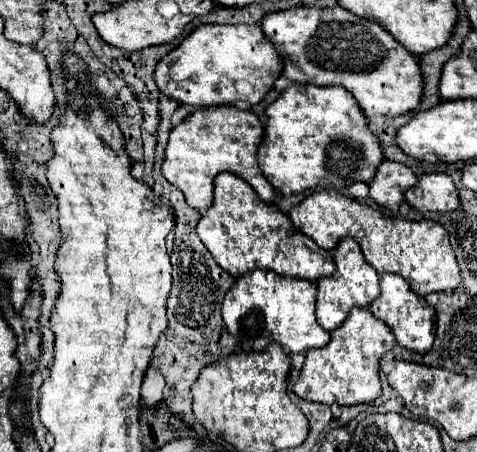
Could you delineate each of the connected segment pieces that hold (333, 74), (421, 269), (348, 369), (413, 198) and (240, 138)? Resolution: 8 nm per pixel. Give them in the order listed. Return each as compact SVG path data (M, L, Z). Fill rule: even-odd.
M297 6L289 10L269 12L261 20L261 28L265 36L275 44L279 58L283 62L283 76L291 82L299 84L315 84L315 86L343 86L353 94L357 104L361 106L367 118L371 116L399 116L417 108L421 98L421 70L417 66L417 58L405 50L393 36L383 30L377 22L359 18L341 6L319 8L319 6Z
M333 188L307 196L301 204L291 208L289 218L299 232L315 240L323 250L333 250L339 240L353 238L359 242L365 260L379 274L401 274L417 296L427 296L429 292L451 292L461 284L461 270L449 244L447 230L435 220L415 222L385 216L383 212Z
M353 308L353 312L349 312L347 320L331 332L331 342L327 346L307 352L305 366L301 370L297 384L293 386L293 392L305 400L321 402L321 404L337 402L339 406L355 406L355 404L373 402L381 396L381 382L379 382L379 374L377 374L379 372L379 360L393 346L395 346L395 336L385 322L377 320L369 312L369 308Z
M437 172L421 176L417 186L413 186L413 188L409 188L409 192L405 192L405 200L419 212L449 212L449 210L459 208L459 192L457 192L451 176L437 174Z
M207 106L197 108L169 134L165 160L161 166L163 176L177 186L191 208L205 212L213 204L213 180L219 172L231 170L253 186L261 200L271 202L275 188L263 176L257 164L257 146L263 138L263 124L253 112L237 110L235 106Z

